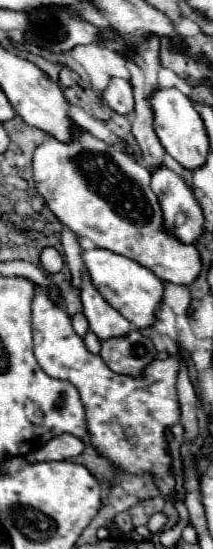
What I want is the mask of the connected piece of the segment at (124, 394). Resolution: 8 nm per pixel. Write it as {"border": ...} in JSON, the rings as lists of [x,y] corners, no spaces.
{"border":[[[36,285],[36,297],[32,303],[32,317],[34,317],[34,355],[36,355],[36,361],[46,375],[56,377],[56,379],[66,379],[80,391],[82,403],[86,407],[88,433],[92,437],[92,443],[114,465],[120,465],[124,471],[130,471],[130,473],[152,473],[158,489],[164,495],[174,495],[174,479],[170,475],[170,457],[166,453],[164,431],[168,427],[176,425],[180,419],[178,397],[176,397],[176,377],[180,371],[180,359],[178,357],[168,357],[162,361],[156,359],[146,367],[146,373],[140,379],[114,373],[102,361],[100,355],[94,355],[86,349],[84,341],[74,333],[68,313],[62,307],[56,307],[48,299],[48,291],[44,287],[38,287],[38,285]]]}

